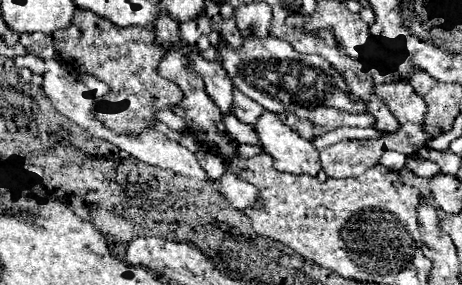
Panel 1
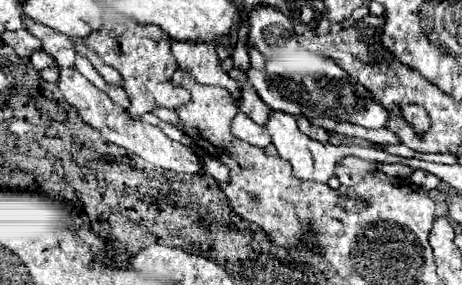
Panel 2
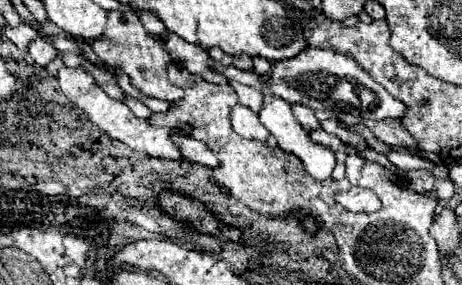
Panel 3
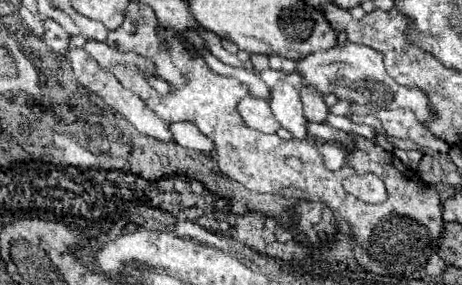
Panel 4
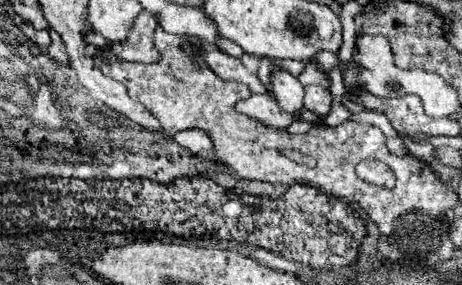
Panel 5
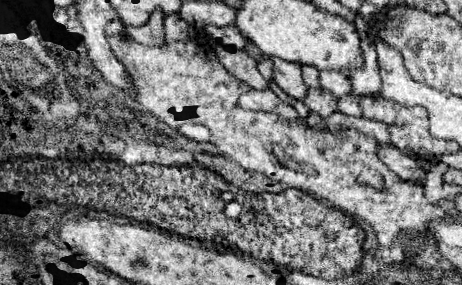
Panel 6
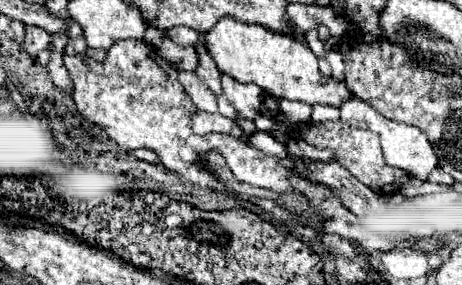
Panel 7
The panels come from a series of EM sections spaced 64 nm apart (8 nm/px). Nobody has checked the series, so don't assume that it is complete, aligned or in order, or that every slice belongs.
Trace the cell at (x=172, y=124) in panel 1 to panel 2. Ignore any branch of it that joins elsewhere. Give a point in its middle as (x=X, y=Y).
(x=170, y=117)

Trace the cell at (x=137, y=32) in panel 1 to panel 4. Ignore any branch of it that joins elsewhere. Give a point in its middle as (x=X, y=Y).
(x=139, y=32)

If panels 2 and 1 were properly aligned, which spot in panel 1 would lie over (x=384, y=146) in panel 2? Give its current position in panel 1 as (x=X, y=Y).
(x=372, y=131)

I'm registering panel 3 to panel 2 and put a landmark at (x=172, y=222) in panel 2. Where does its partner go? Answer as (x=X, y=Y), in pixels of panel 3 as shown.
(x=170, y=216)

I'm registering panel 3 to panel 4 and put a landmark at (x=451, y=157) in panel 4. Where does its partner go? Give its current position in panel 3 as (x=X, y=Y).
(x=443, y=165)

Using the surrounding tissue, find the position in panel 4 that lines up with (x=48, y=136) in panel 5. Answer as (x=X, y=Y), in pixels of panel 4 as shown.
(x=39, y=119)

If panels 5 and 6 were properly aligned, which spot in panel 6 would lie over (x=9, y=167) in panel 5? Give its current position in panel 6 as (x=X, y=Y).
(x=10, y=143)

